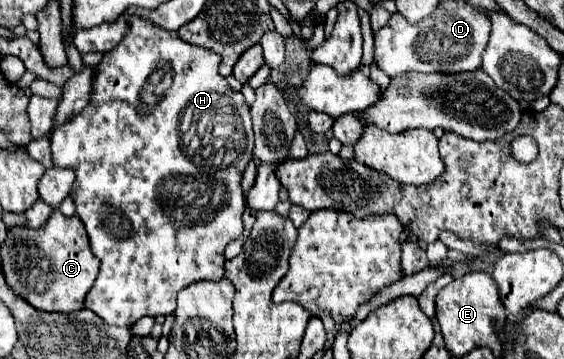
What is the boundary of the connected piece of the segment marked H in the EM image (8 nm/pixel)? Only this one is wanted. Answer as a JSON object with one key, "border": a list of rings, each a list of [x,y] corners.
{"border":[[[132,17],[132,33],[128,33],[128,37],[124,37],[124,41],[116,45],[116,49],[104,53],[102,63],[96,67],[96,85],[92,87],[92,101],[88,109],[84,109],[70,121],[62,123],[50,137],[54,167],[72,167],[76,171],[76,183],[72,187],[70,197],[74,199],[76,213],[86,227],[90,249],[94,257],[100,261],[100,273],[92,289],[86,293],[84,307],[92,309],[108,325],[130,329],[138,319],[146,315],[150,317],[172,315],[176,311],[176,295],[180,289],[202,279],[218,281],[224,275],[224,247],[230,241],[238,239],[244,231],[242,213],[246,201],[240,183],[246,165],[252,161],[252,149],[254,149],[250,107],[246,105],[242,93],[230,89],[228,81],[218,73],[218,65],[220,65],[218,53],[212,53],[196,45],[188,45],[178,37],[172,37],[168,31],[156,29],[156,25],[152,25],[150,21]]]}

